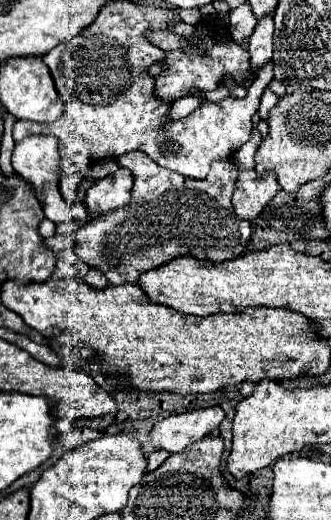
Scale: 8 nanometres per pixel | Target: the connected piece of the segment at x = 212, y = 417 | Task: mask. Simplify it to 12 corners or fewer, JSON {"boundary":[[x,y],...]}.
{"boundary":[[220,407],[186,411],[158,421],[156,449],[182,453],[218,429]]}

